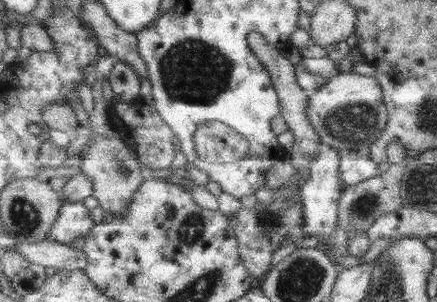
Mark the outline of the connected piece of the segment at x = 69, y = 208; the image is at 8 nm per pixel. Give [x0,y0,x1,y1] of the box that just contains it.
[49,202,95,244]

